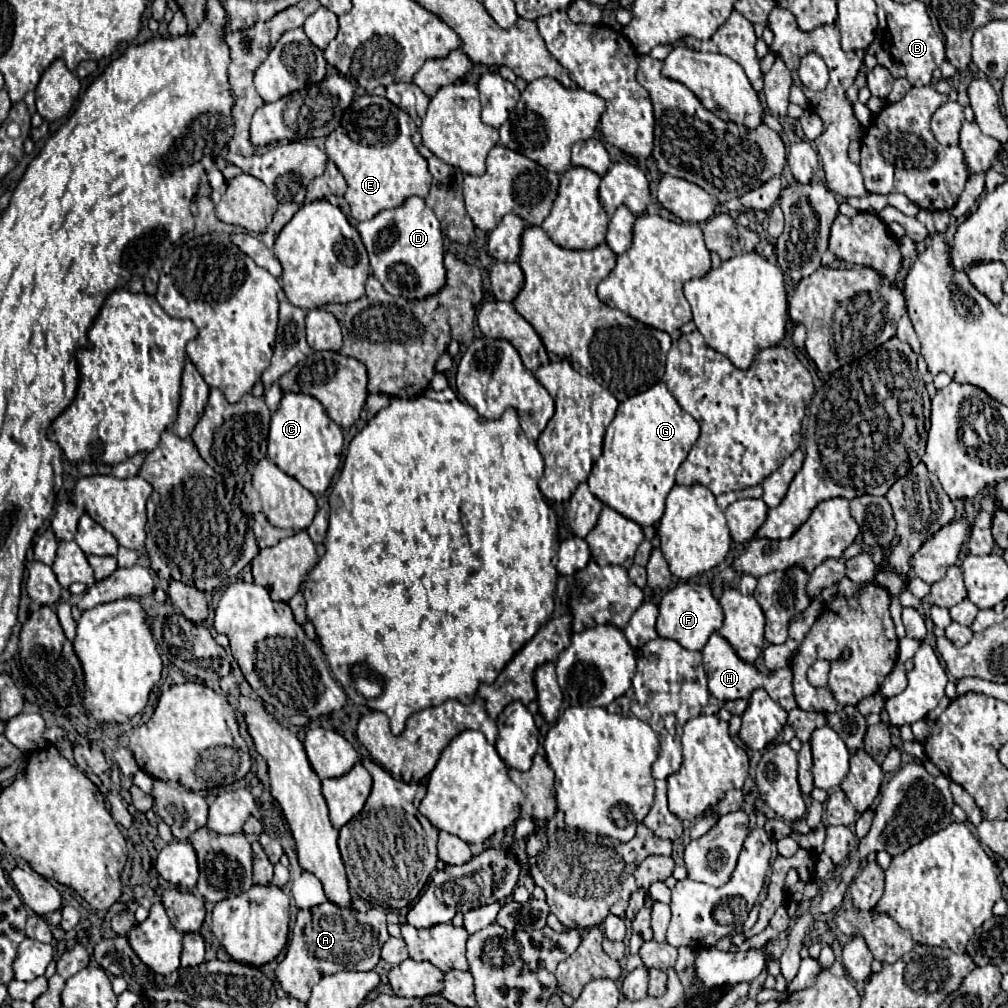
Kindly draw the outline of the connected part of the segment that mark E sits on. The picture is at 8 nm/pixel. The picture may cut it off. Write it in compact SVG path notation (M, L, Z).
M361 95L343 113L341 125L327 137L325 151L349 185L345 199L353 219L371 219L383 209L399 207L413 195L427 197L433 177L413 145L415 128L411 117L385 97Z

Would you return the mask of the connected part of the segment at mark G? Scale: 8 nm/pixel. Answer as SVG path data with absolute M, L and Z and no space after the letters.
M659 381L657 385L649 387L647 391L637 393L637 395L625 399L623 403L619 403L617 415L615 415L615 419L611 421L611 425L607 427L607 433L605 433L603 455L591 469L591 475L589 475L589 481L587 481L589 489L593 491L593 495L599 501L609 505L617 513L625 515L627 519L639 523L641 527L655 525L665 511L667 493L675 485L675 471L685 461L689 449L695 445L697 439L699 439L697 419L693 419L689 413L685 413L681 409L681 405L677 403L677 399L667 389L667 385Z

